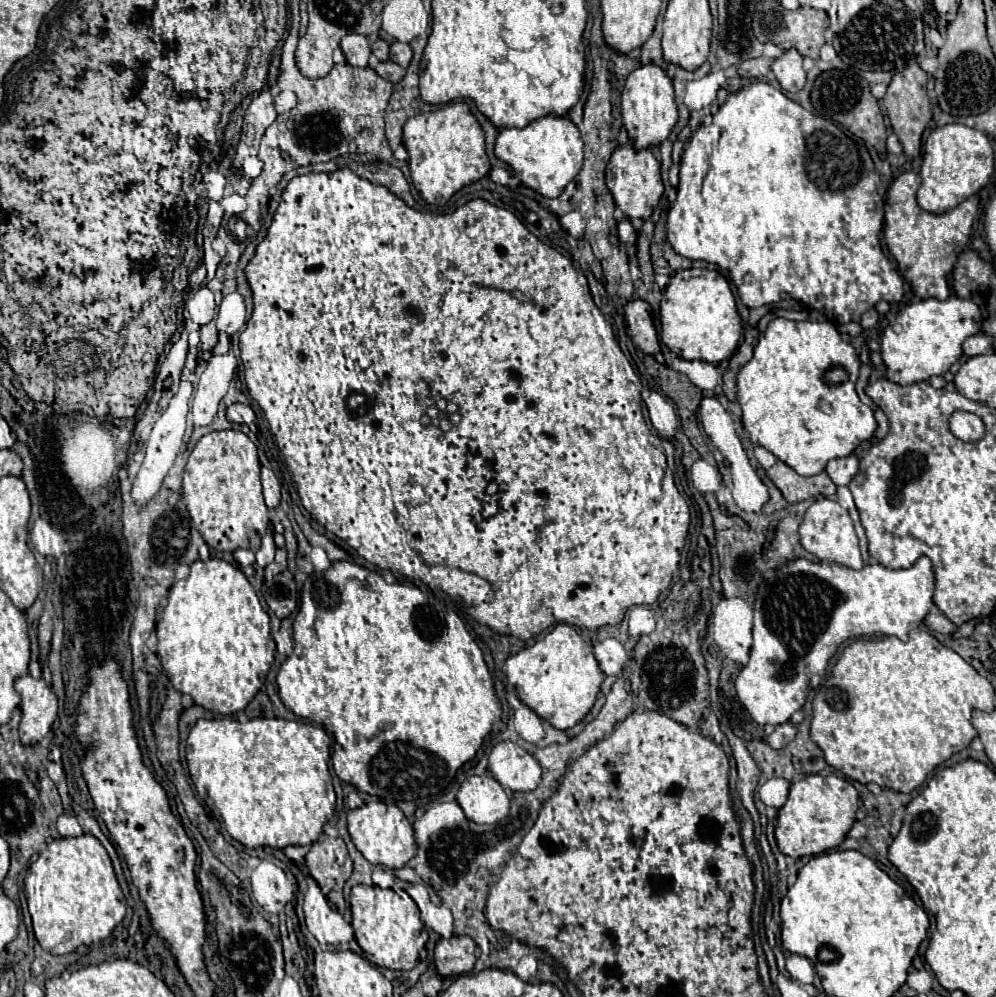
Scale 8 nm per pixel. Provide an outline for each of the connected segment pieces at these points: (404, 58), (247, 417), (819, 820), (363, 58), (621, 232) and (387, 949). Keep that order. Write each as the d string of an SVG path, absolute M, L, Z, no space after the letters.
M394 41L390 45L390 59L402 67L408 67L410 59L412 59L412 49L408 43L400 43L400 41Z
M234 403L234 405L230 405L228 411L226 411L226 417L228 417L230 423L244 425L254 423L256 419L254 411L252 411L248 405L242 405L242 403Z
M830 773L830 775L808 775L806 779L794 781L786 805L778 811L776 821L776 841L778 849L790 857L818 855L828 849L838 847L850 827L856 821L856 809L860 795L852 783Z
M348 35L342 39L340 43L346 61L354 67L366 67L368 65L368 57L370 57L370 45L368 39L364 35Z
M622 219L618 223L618 237L622 243L628 243L628 245L634 245L636 243L636 231L634 231L634 225L628 221L628 219Z
M354 885L350 891L350 909L356 941L370 963L392 971L416 967L418 953L426 945L428 933L420 921L418 905L405 891L400 895L394 889L380 889L376 885Z

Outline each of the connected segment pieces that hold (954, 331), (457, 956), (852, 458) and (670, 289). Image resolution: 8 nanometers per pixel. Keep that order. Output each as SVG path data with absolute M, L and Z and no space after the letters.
M954 293L946 301L938 299L924 299L904 307L896 321L886 327L882 335L882 361L888 369L886 377L898 385L912 385L916 381L928 381L932 375L944 375L962 355L962 343L966 337L978 333L980 329L980 307L972 299L960 299Z
M468 935L440 939L434 951L434 963L442 977L456 977L472 971L476 961L476 943Z
M852 453L848 457L840 457L840 459L832 459L826 465L826 473L830 475L830 479L836 485L848 485L852 481L852 477L858 473L858 457Z
M710 269L676 271L662 293L660 325L664 345L682 359L700 359L718 365L730 359L742 337L742 319L726 277Z

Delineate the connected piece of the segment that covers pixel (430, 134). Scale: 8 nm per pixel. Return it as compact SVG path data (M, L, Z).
M464 101L410 117L404 125L404 145L410 153L412 183L426 203L446 203L464 185L482 179L490 171L484 151L484 131Z

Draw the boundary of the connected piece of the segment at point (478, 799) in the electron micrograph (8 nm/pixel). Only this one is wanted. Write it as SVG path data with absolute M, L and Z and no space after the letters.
M490 775L466 777L456 795L464 815L474 823L496 823L508 815L510 799L502 785Z

